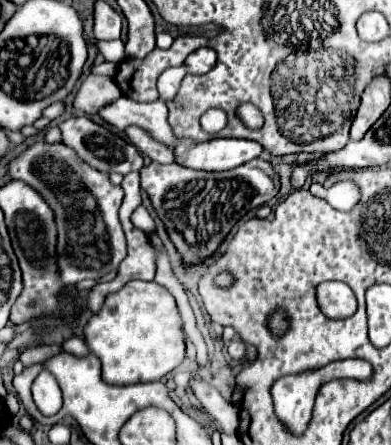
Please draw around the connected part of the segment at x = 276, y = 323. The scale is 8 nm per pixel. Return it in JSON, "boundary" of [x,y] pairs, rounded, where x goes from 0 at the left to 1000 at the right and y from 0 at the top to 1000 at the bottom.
{"boundary":[[[719,699],[698,703],[698,708],[693,708],[693,721],[688,721],[688,735],[693,735],[693,744],[698,744],[703,753],[719,753],[719,748],[734,739],[734,721],[729,721],[729,708],[724,708]]]}

